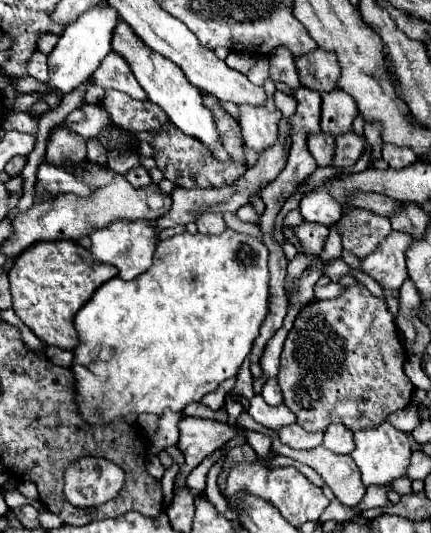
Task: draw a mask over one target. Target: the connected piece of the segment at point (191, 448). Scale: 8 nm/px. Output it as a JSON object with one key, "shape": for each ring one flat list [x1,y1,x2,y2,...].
{"shape":[[184,416,178,424,180,430,180,440,178,448,182,450,186,464,182,468,182,474,178,476,176,484,184,486,188,474,212,452,220,450,228,440,232,440,238,430,230,428,228,424,216,422,216,420,204,420,204,418,194,418,194,416]]}

